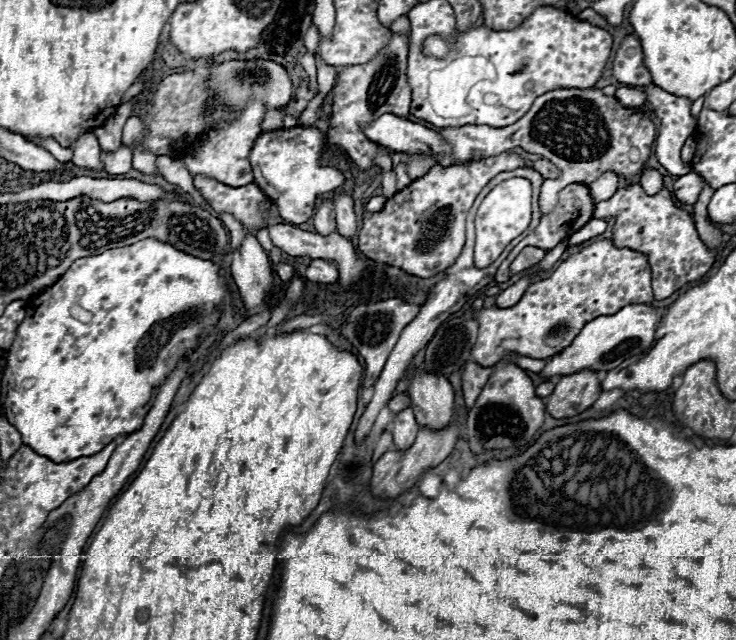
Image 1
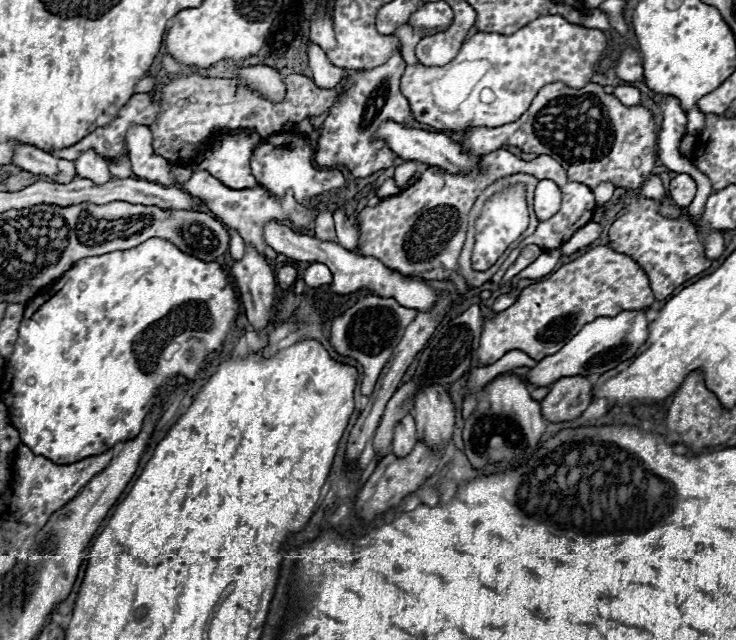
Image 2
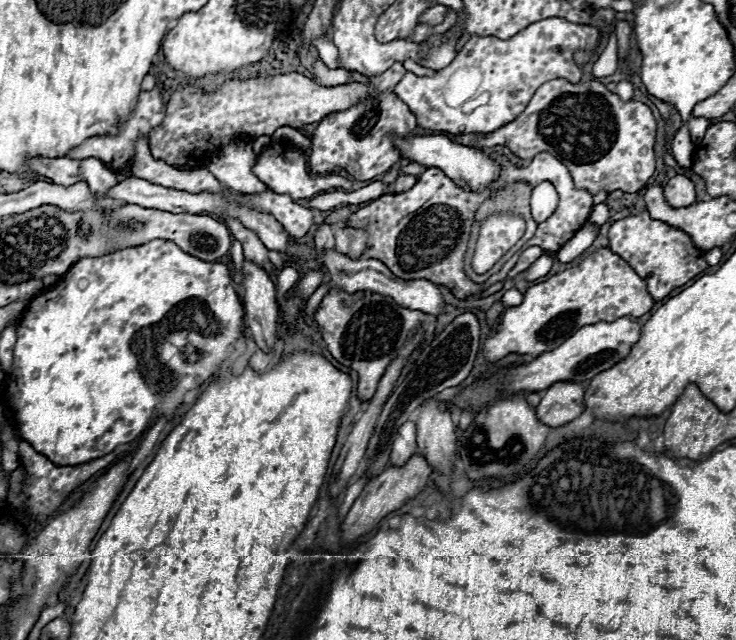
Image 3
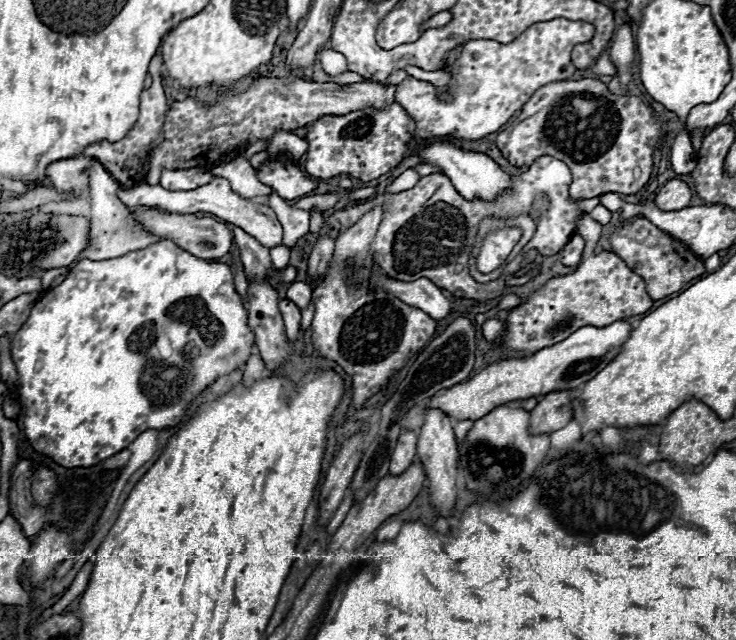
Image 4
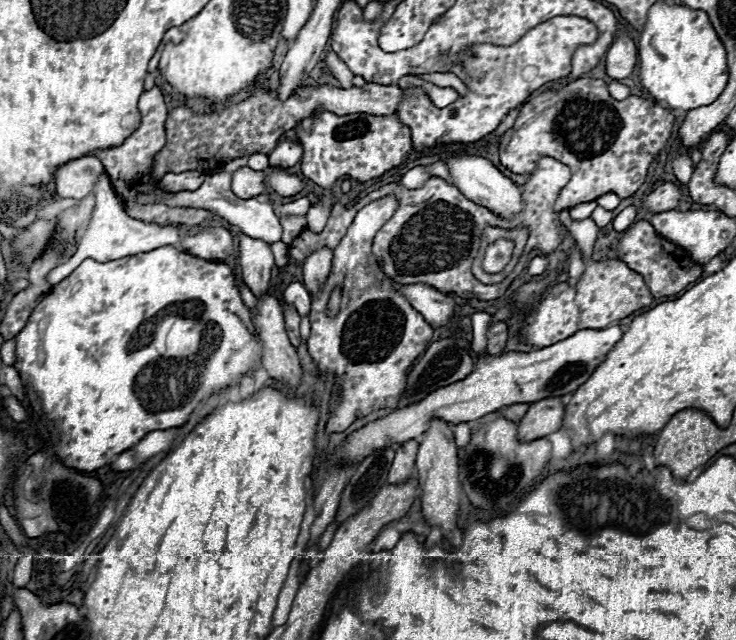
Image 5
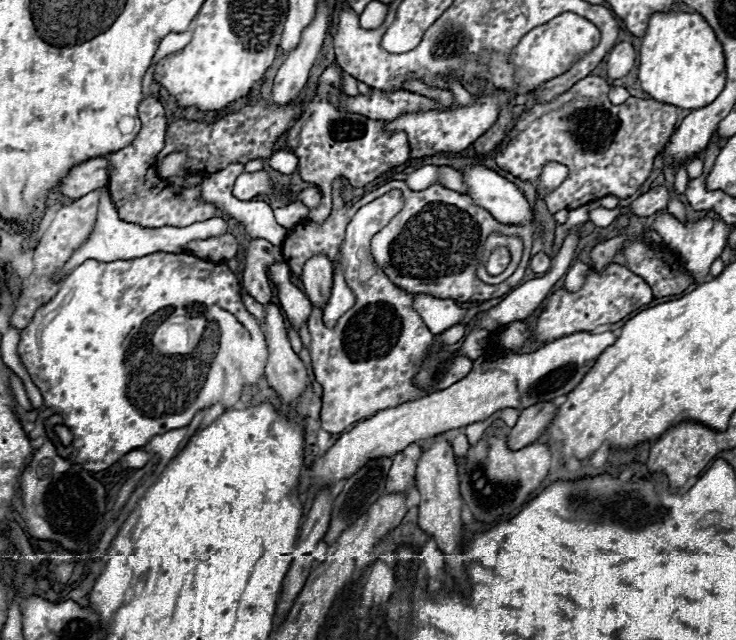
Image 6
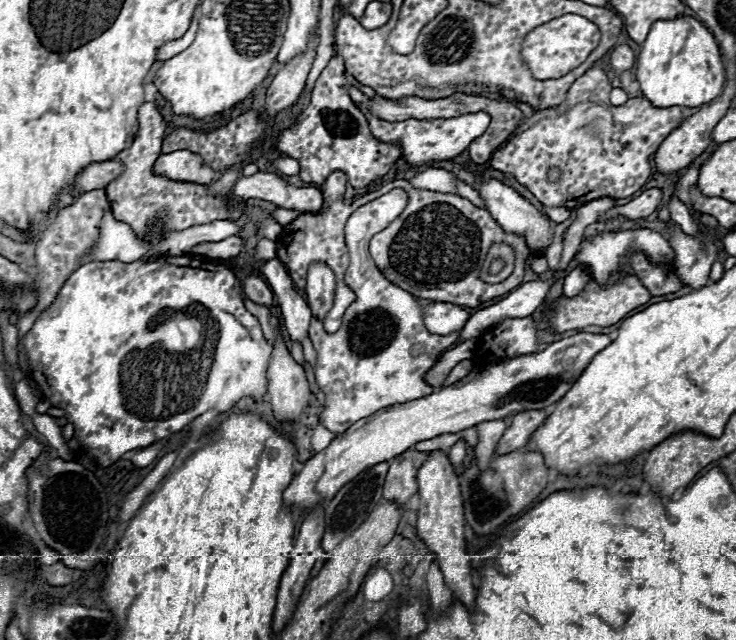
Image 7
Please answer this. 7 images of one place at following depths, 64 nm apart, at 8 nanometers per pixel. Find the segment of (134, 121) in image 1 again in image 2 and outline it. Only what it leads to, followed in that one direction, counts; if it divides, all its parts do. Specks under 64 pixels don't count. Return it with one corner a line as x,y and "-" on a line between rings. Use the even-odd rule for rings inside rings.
132,124
126,132
126,146
128,146
134,174
164,186
174,184
168,162
152,152
150,140
152,140
150,128
144,124

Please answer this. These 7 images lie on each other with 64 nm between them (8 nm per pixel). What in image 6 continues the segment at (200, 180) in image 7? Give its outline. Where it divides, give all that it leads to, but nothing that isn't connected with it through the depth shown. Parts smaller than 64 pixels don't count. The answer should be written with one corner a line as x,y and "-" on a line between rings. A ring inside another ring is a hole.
180,152
166,156
166,158
162,160
162,164
160,164
160,176
162,176
162,178
182,176
182,174
184,174
184,170
182,170
184,160
186,160
186,154
180,154

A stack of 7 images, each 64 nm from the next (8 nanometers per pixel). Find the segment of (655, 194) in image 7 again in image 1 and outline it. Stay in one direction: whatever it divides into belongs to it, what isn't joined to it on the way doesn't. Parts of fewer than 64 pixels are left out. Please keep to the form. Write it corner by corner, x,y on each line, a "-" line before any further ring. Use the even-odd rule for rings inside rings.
688,172
674,182
674,194
682,204
694,204
704,188
706,180
698,172

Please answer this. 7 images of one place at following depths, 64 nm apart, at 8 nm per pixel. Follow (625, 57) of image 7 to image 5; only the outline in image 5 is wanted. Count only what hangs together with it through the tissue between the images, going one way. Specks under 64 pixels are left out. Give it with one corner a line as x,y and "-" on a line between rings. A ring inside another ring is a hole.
628,34
618,36
606,52
606,72
610,78
628,78
636,64
636,46

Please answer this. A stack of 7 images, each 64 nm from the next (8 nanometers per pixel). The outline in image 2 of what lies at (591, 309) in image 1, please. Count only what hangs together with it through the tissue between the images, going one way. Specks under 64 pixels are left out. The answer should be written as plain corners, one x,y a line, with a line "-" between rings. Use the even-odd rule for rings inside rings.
596,246
560,266
548,280
524,288
510,308
490,316
482,326
476,358
480,364
488,366
510,350
522,350
530,358
542,360
558,352
590,320
598,316
616,316
626,308
650,308
654,300
648,276
634,258
610,246

